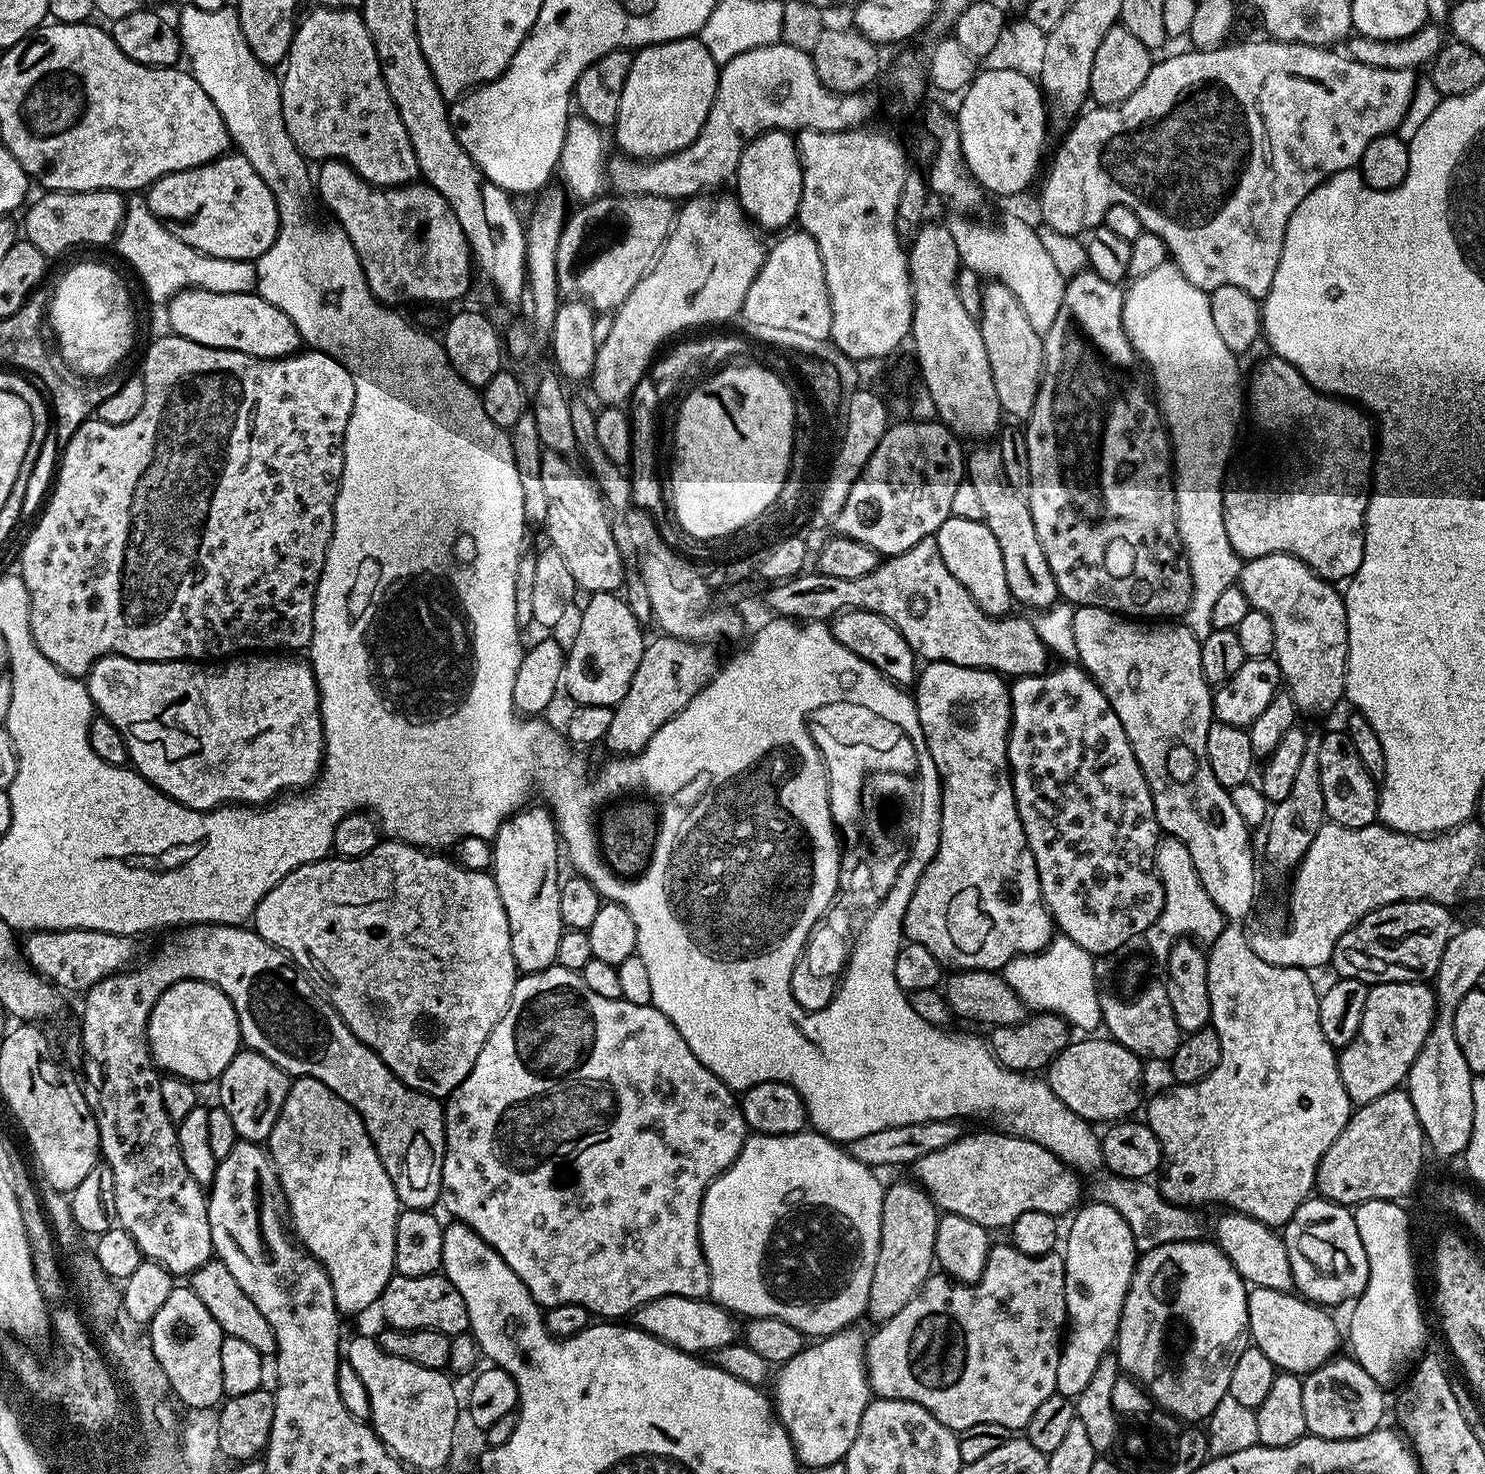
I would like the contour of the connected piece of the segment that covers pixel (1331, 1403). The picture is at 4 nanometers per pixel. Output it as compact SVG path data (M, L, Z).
M1333 1358L1325 1362L1303 1377L1302 1406L1306 1409L1306 1426L1313 1436L1321 1436L1327 1440L1349 1440L1370 1434L1381 1427L1384 1416L1385 1389L1362 1368L1356 1359Z

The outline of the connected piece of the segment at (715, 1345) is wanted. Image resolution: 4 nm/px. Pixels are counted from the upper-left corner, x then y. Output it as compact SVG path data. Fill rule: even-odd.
M663 1296L646 1302L634 1313L635 1327L683 1352L715 1354L722 1346L737 1343L737 1317L711 1298Z

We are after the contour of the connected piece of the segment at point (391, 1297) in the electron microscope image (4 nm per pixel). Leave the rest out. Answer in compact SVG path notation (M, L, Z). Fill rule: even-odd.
M442 1274L418 1278L393 1275L379 1298L379 1308L384 1315L383 1323L390 1328L438 1330L450 1337L469 1331L466 1302L462 1302L462 1294L458 1294L458 1290Z

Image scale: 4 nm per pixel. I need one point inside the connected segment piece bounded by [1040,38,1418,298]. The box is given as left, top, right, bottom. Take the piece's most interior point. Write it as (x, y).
(1214, 152)

